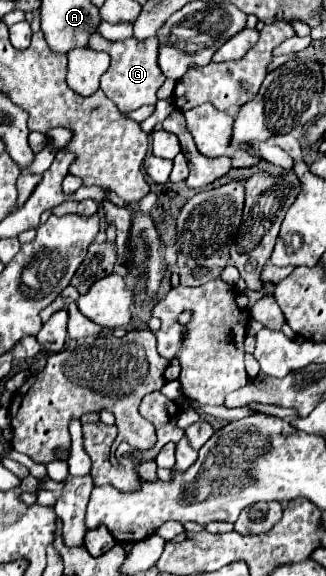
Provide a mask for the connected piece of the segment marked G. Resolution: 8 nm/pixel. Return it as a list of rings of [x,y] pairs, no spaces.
[[[91,32],[87,46],[93,50],[105,50],[111,56],[111,66],[101,76],[101,90],[121,112],[133,112],[139,106],[157,104],[155,94],[165,82],[165,76],[157,64],[157,38],[127,38],[123,42],[111,42],[105,40],[99,32]]]

